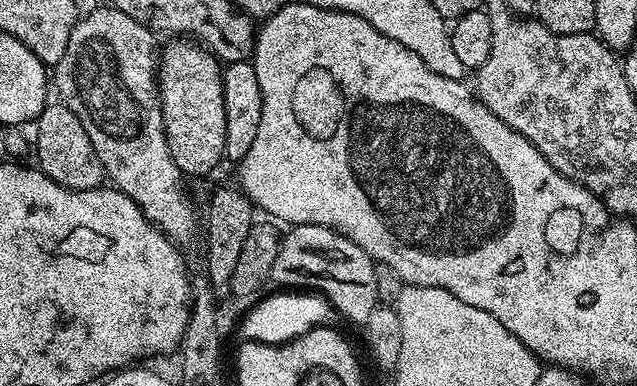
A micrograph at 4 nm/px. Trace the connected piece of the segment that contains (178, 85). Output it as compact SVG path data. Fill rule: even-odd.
M193 39L169 41L159 53L159 64L156 66L156 88L159 90L159 106L162 127L165 130L166 145L170 159L177 164L180 172L191 173L197 177L200 173L209 173L225 157L225 108L223 107L223 72L219 61L206 46Z

